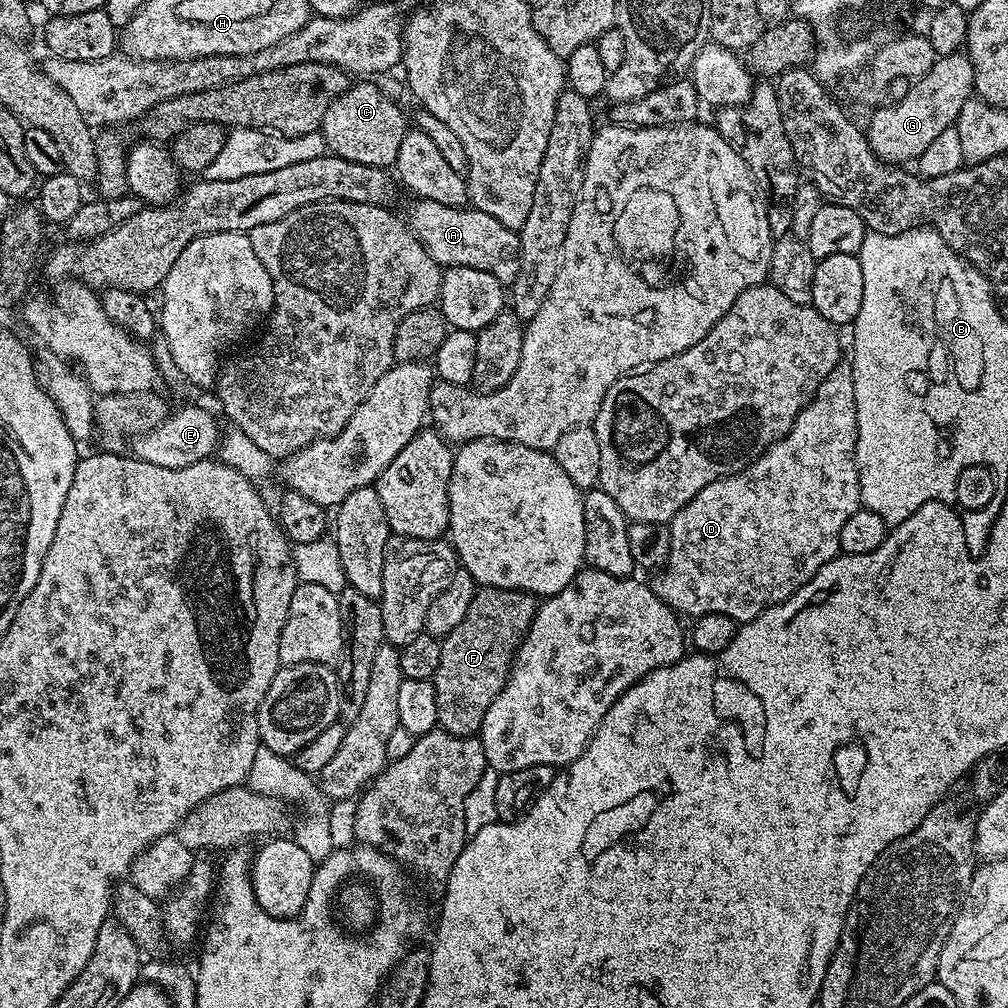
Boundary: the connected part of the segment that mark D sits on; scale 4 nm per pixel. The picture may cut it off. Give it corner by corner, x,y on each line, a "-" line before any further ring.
841,362
836,365
834,370
830,370
830,374
825,380
820,383
818,390
814,394
812,402
800,411
798,418
794,418
794,426
790,431
784,435
780,440
774,441
770,447
762,453
757,460
753,460
749,468
743,468
741,472
736,472
732,476
727,476
726,478
718,478
714,482
710,482
710,486
706,486
694,494
694,498
686,506
682,506
682,510
678,510
678,514
674,519
672,519
670,525
671,540
669,542
669,556
668,560
665,561
662,568
655,573
656,584
654,583
654,591
656,596
663,602
667,604
673,612
684,616
690,615
692,617
705,616
706,614
722,614
723,612
728,615
731,620
737,622
747,622
758,618
758,614
762,614
770,606
774,606
778,602
782,602
786,598
790,598
797,590
804,585
806,582
810,582
810,578
814,578
814,574
818,574
818,570
822,570
822,566
826,566
826,562
830,562
835,558
835,556
840,552
840,535
842,534
842,526
846,523
846,518
850,518
850,514
854,514
858,509
861,508
860,502
860,483
858,482
858,466
856,465
856,439
858,438
858,418
856,417
856,407
854,406
854,378
852,377
852,365
848,362

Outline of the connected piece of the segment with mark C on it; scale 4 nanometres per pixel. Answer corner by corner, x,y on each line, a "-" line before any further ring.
356,82
349,86
326,110
320,131
324,134
327,151
350,162
391,169
398,158
398,146
406,131
400,108
379,88
376,82

